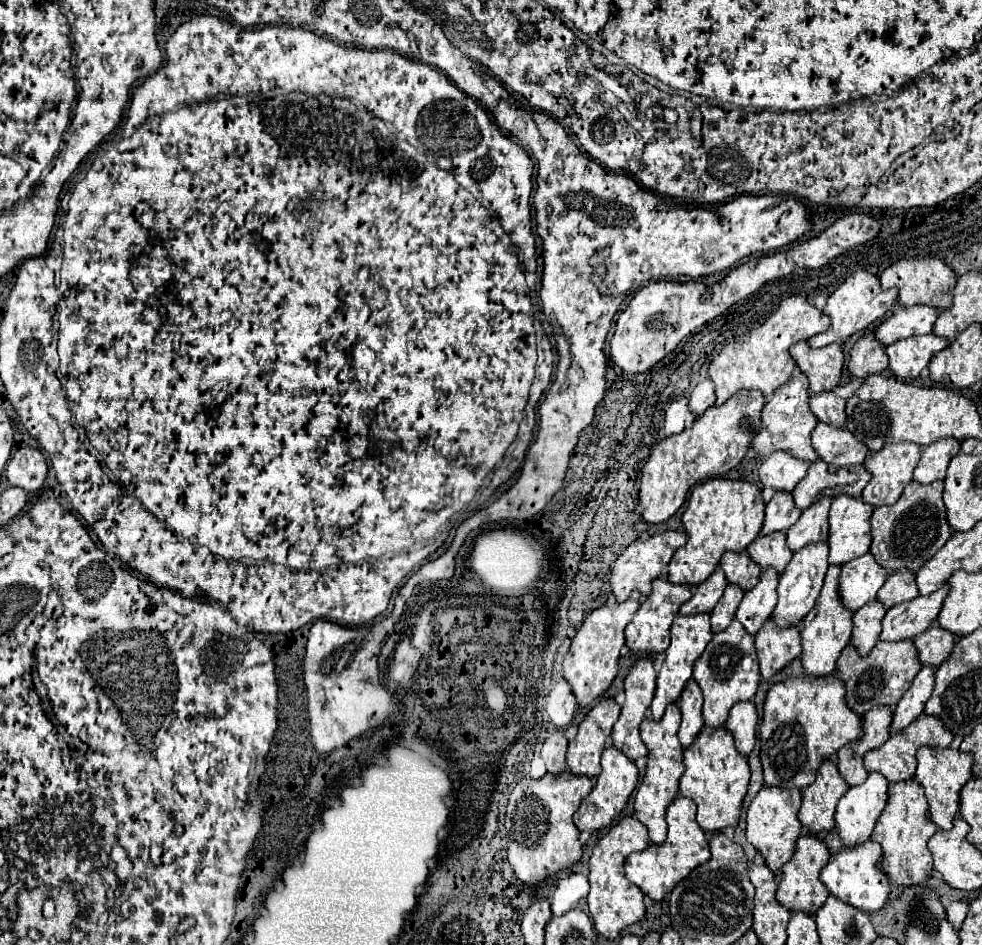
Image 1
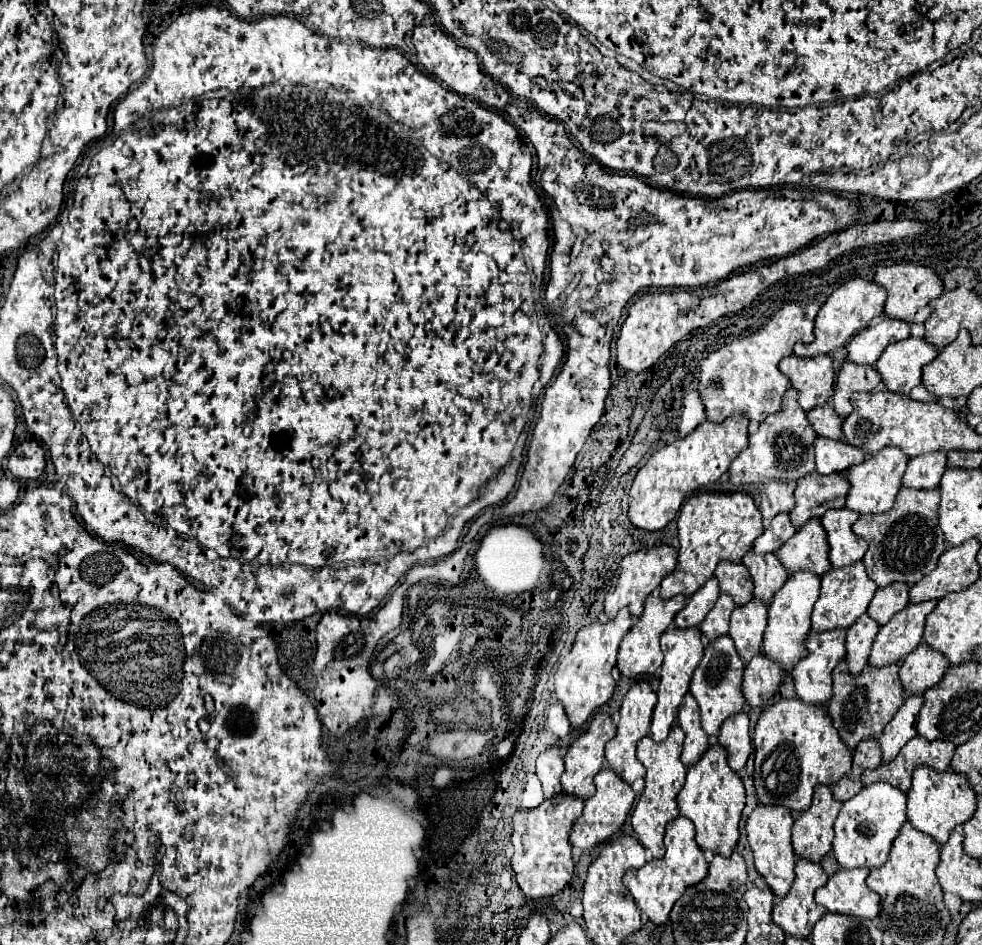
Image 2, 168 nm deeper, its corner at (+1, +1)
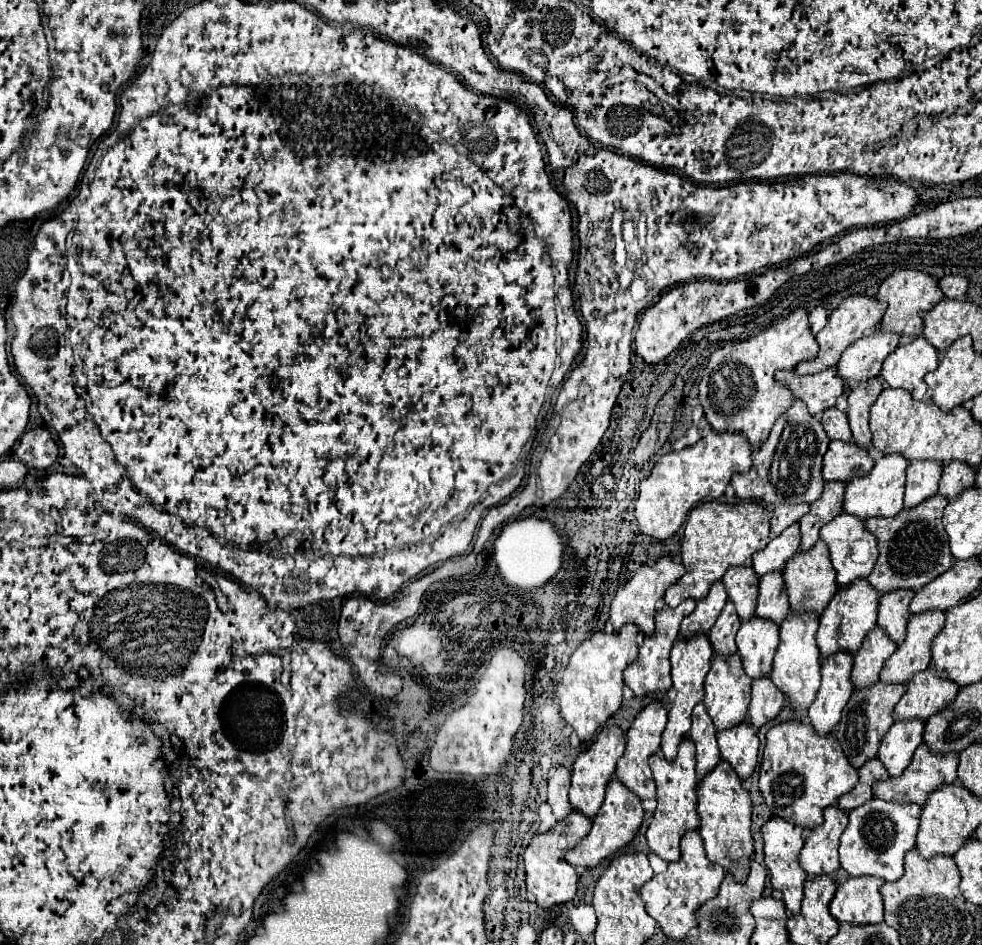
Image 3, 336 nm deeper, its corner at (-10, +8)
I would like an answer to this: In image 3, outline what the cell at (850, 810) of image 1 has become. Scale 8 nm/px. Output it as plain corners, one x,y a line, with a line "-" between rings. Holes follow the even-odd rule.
870,799
862,807
850,811
848,827
842,833
840,843
840,865
848,875
872,875
888,883
902,877
904,857
916,845
916,833
920,825
920,807
912,803
894,805
882,799

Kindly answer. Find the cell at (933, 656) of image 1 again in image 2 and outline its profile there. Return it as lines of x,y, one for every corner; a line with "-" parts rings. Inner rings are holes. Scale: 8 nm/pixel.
921,642
915,652
911,652
899,670
901,684
905,686
905,694
923,694
927,688
935,686
947,670
947,662
943,654
935,654
935,650
927,650
927,644

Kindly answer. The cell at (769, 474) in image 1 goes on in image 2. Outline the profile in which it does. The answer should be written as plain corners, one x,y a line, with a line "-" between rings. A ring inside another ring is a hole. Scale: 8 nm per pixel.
767,482
761,490
761,514
769,522
779,512
789,512
793,508
793,486
787,482

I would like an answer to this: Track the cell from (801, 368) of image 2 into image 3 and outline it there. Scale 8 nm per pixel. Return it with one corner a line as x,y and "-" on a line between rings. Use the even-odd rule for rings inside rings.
834,367
806,377
798,377
794,371
776,371
774,379
788,387
794,399
804,401
810,415
818,415
834,407
836,399
844,391
844,383

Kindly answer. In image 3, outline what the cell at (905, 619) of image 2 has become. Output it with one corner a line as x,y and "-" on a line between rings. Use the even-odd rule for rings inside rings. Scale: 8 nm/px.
926,611
912,615
908,621
908,635
894,655
886,661
880,671
880,681
884,683
902,683
906,685
916,673
924,671
930,665
930,645
932,639
944,627
942,611

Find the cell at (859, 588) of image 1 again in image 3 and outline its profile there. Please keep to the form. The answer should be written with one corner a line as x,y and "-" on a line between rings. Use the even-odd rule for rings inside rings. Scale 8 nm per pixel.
856,579
850,587
838,589
832,601
828,603
824,615
820,617
820,627
816,633
818,649
820,649
820,659
826,659
830,655
836,655
840,651
846,653
856,653
864,641
864,637
874,629
876,625
876,613
878,613
878,591
870,587
866,579

